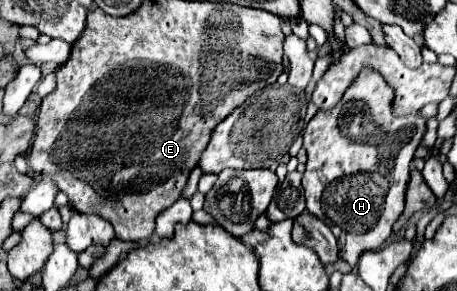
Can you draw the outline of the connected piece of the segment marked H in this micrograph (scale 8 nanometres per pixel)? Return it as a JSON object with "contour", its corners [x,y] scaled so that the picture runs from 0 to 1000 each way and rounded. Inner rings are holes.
{"contour":[[[790,244],[772,306],[755,320],[755,354],[729,368],[729,381],[698,381],[676,430],[667,436],[663,505],[672,512],[676,553],[663,595],[663,649],[672,684],[672,725],[698,746],[737,814],[742,835],[742,890],[759,897],[772,924],[781,918],[781,890],[794,863],[829,856],[838,828],[856,808],[860,766],[882,732],[882,684],[886,684],[886,622],[895,615],[899,546],[908,512],[921,491],[930,457],[930,409],[926,402],[864,402],[856,381],[860,306],[825,258],[821,244]],[[856,471],[856,519],[842,519],[842,491]],[[781,595],[799,595],[794,615],[777,615]],[[772,601],[772,622],[737,622],[751,608]]]}

